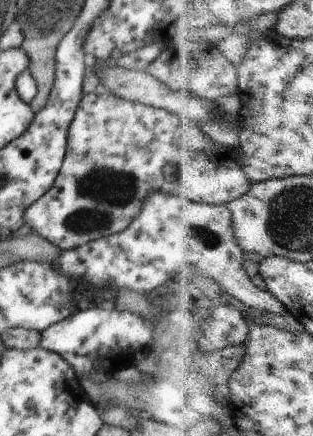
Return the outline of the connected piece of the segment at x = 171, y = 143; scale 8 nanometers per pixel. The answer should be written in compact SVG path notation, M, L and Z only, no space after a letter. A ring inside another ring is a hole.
M105 89L95 90L87 95L83 95L83 99L76 109L72 124L68 131L65 157L54 184L51 184L50 190L48 190L46 194L43 194L34 202L34 204L31 204L26 209L24 220L26 224L33 229L34 233L43 236L47 241L50 241L52 244L58 246L58 248L61 248L62 251L68 251L81 247L83 244L89 243L90 241L98 240L101 236L110 236L126 230L126 228L130 226L130 222L140 214L142 204L145 202L144 198L147 198L150 192L174 194L174 196L182 197L183 199L190 198L194 201L202 201L215 205L223 205L224 203L229 204L237 198L248 194L254 186L253 180L250 180L250 177L246 174L245 168L242 168L242 165L239 163L239 158L242 153L240 147L222 147L218 143L215 143L211 137L205 134L202 126L200 126L196 120L192 121L189 118L184 119L182 116L176 116L166 109L149 107L142 103L133 103L118 98Z

